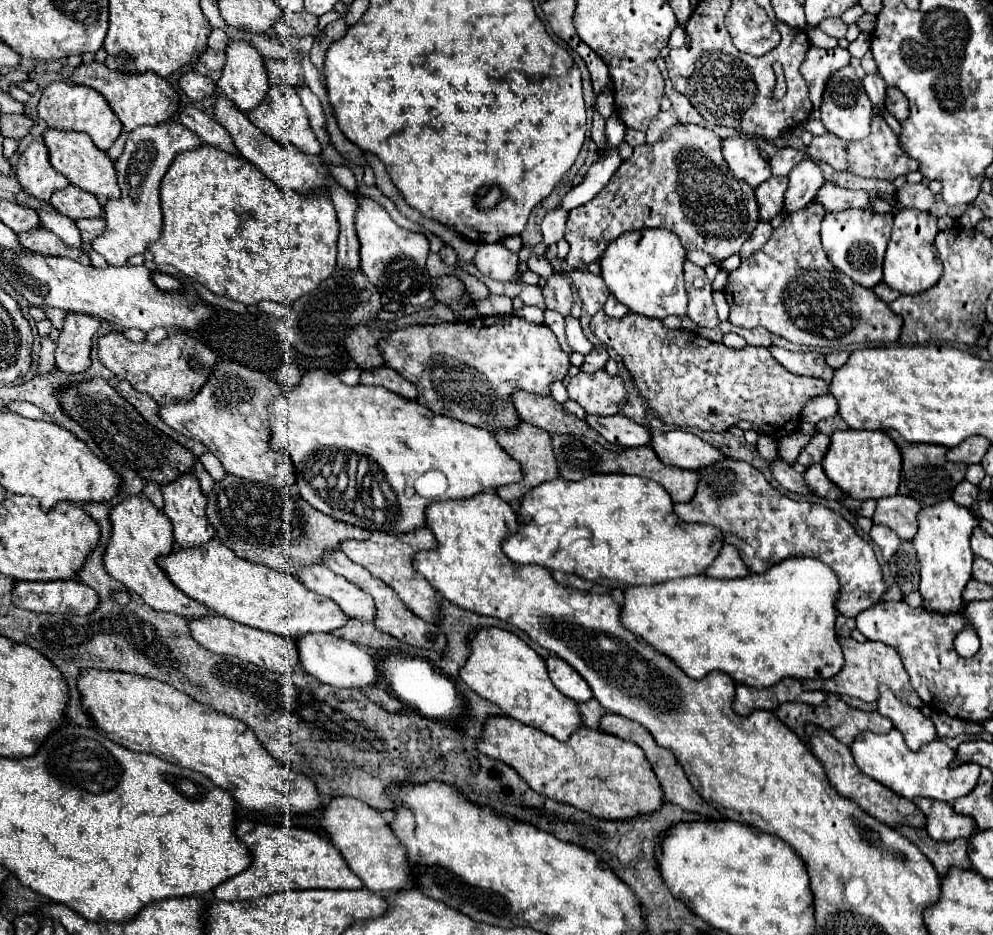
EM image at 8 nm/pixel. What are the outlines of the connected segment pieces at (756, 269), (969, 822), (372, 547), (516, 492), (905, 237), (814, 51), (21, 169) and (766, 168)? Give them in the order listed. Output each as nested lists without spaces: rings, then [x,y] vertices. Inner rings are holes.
[[[815,202],[789,214],[759,252],[745,258],[735,272],[729,272],[725,284],[725,292],[731,292],[733,298],[729,322],[739,328],[763,326],[771,334],[803,346],[841,350],[865,342],[893,344],[899,338],[903,318],[829,262],[819,238],[823,216],[825,208]]]
[[[915,798],[913,802],[927,816],[927,832],[933,836],[933,840],[971,838],[977,832],[975,820],[971,816],[957,814],[947,802],[927,798]]]
[[[421,528],[415,530],[411,534],[385,534],[385,532],[371,532],[369,540],[357,542],[357,540],[347,540],[341,544],[341,552],[345,552],[355,564],[361,564],[363,568],[367,568],[373,576],[381,578],[383,582],[387,582],[391,588],[395,588],[395,592],[399,594],[399,598],[405,602],[405,606],[419,618],[423,618],[429,624],[437,624],[439,622],[439,594],[437,590],[413,568],[413,556],[421,550],[433,550],[437,548],[437,540],[431,534],[429,528]]]
[[[521,422],[519,428],[515,428],[515,430],[499,430],[499,432],[495,432],[495,438],[503,446],[503,450],[509,452],[521,464],[521,468],[525,472],[523,482],[517,482],[517,484],[511,484],[511,486],[501,486],[497,490],[501,500],[505,500],[505,502],[521,500],[535,486],[539,486],[543,482],[549,482],[549,480],[555,480],[559,476],[559,466],[555,464],[555,454],[553,454],[553,448],[551,448],[551,434],[549,432],[545,432],[541,428],[535,428],[535,426],[527,424],[527,422]]]
[[[897,208],[895,210],[895,224],[891,232],[891,240],[885,252],[883,264],[883,282],[901,294],[919,294],[937,284],[941,278],[943,266],[937,256],[935,236],[939,234],[937,216],[931,212],[919,212],[911,208]]]
[[[817,46],[809,48],[799,72],[801,72],[801,76],[807,82],[813,108],[821,106],[823,88],[825,88],[831,72],[847,66],[849,58],[851,58],[849,50],[839,48],[839,46],[833,48],[833,50],[823,50],[823,48],[817,48]]]
[[[33,142],[25,148],[25,152],[19,156],[15,178],[21,190],[45,202],[49,202],[55,190],[69,186],[69,180],[63,174],[53,170],[43,142]]]
[[[733,134],[729,138],[721,140],[723,156],[729,164],[729,168],[735,172],[735,176],[743,182],[747,182],[751,188],[759,186],[767,178],[771,178],[771,166],[767,160],[761,158],[759,148],[753,140],[743,138],[739,134]]]

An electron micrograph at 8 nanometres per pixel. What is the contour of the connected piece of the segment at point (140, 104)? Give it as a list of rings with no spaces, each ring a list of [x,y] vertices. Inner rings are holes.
[[[91,62],[91,64],[77,66],[71,76],[71,82],[87,84],[87,86],[95,88],[97,92],[101,92],[127,132],[133,132],[135,128],[145,126],[145,124],[155,126],[155,124],[171,120],[179,112],[179,104],[181,104],[181,98],[179,98],[177,90],[173,88],[173,84],[153,72],[145,72],[145,74],[137,74],[137,76],[119,74],[119,72],[105,68],[105,64]]]

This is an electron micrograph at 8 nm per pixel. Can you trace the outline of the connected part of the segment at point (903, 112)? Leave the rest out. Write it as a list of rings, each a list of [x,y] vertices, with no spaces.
[[[887,88],[887,112],[891,112],[899,122],[909,114],[909,102],[899,88]]]

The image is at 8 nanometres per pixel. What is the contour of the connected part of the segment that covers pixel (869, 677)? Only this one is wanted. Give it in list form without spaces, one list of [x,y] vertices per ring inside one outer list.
[[[839,638],[839,642],[841,642],[843,654],[845,654],[843,670],[837,676],[829,678],[829,680],[803,680],[803,688],[805,690],[823,690],[823,692],[839,694],[839,696],[853,696],[853,698],[859,698],[863,702],[875,702],[879,698],[879,686],[885,684],[885,686],[889,686],[893,690],[893,694],[901,702],[905,702],[909,706],[915,706],[915,708],[923,706],[923,702],[919,700],[917,692],[911,688],[909,674],[905,672],[903,662],[901,662],[899,654],[895,652],[895,648],[885,646],[881,642],[859,644],[853,638],[849,638],[849,640]]]

